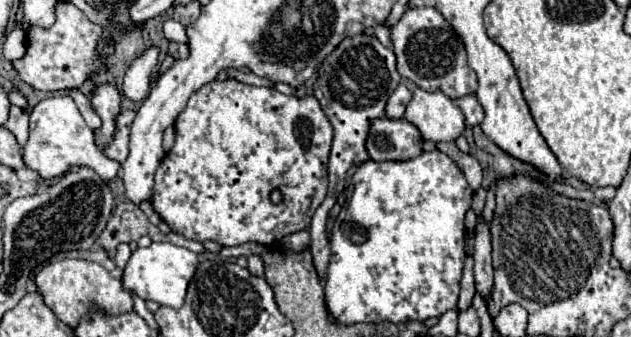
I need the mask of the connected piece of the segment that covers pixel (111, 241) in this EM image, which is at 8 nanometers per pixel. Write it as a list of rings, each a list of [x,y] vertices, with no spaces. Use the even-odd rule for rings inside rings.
[[[121,202],[115,206],[111,220],[107,222],[107,228],[99,236],[99,246],[107,254],[115,254],[119,244],[129,244],[137,242],[141,236],[149,236],[153,242],[173,242],[177,246],[187,244],[181,236],[177,234],[161,234],[157,226],[153,226],[147,216],[133,204],[133,202]]]

